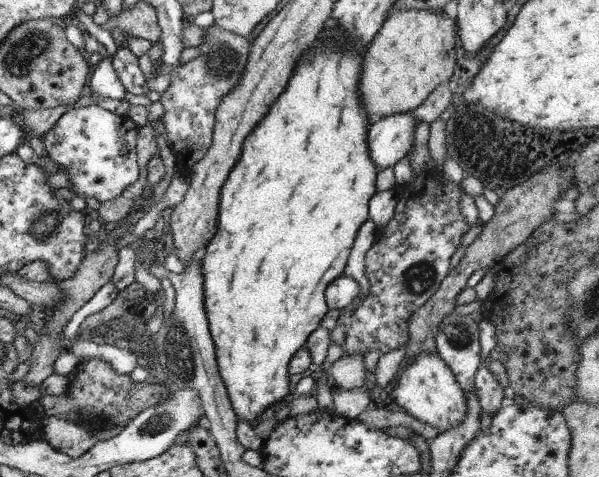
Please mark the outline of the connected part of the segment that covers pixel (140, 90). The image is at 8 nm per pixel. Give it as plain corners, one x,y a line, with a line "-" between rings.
117,48
111,65
125,92
133,95
146,94
146,80
139,71
137,58
127,48

